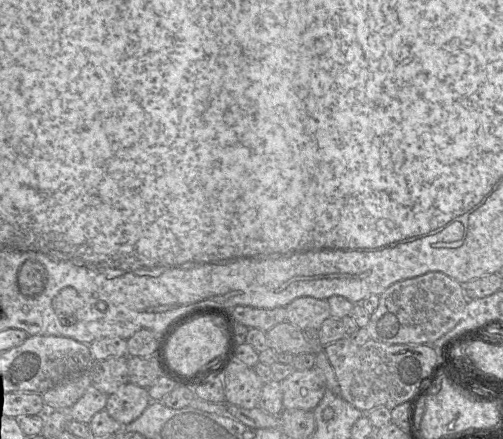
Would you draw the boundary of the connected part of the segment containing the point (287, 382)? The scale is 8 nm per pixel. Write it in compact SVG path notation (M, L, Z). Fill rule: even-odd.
M317 369L295 370L282 380L284 409L313 411L326 391L326 384Z

